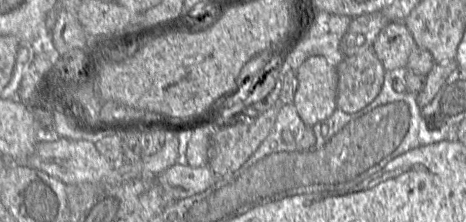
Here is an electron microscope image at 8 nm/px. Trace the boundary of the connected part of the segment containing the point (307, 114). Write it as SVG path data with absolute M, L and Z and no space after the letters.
M311 56L297 69L296 76L298 86L293 104L305 125L312 128L316 123L328 119L337 108L337 68L323 56Z

